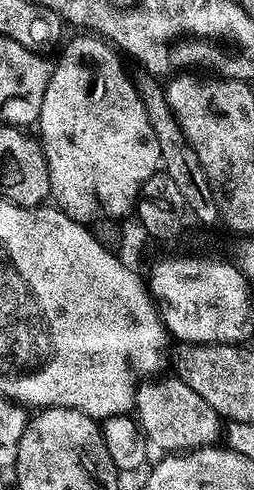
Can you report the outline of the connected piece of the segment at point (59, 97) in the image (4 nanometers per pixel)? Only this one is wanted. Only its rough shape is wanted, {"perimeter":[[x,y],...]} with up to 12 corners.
{"perimeter":[[101,36],[53,62],[36,133],[57,208],[121,219],[159,172]]}

